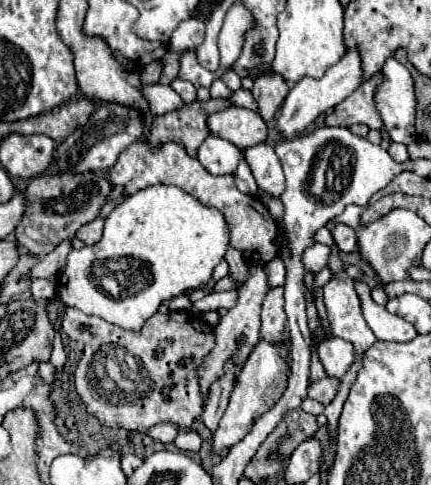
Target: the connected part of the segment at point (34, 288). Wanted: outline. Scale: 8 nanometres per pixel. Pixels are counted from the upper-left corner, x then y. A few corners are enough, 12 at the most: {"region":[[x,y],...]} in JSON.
{"region":[[35,279],[31,293],[35,301],[55,297],[57,289],[47,279]]}

